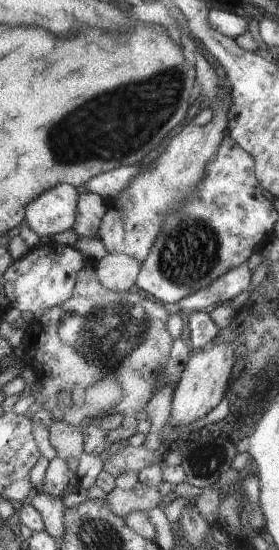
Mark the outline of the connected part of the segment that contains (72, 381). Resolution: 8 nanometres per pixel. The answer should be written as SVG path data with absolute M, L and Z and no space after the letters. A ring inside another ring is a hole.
M88 262L88 265L84 267L83 270L79 272L78 282L73 290L73 295L58 306L50 307L44 311L41 318L36 319L28 324L25 335L25 344L23 344L23 351L26 355L24 363L33 367L38 371L38 387L35 390L35 403L39 403L41 407L47 410L55 422L67 422L68 424L73 424L73 427L78 427L81 430L81 435L84 436L84 447L83 451L89 455L103 457L104 454L110 449L115 449L118 446L118 441L121 439L133 439L133 435L137 431L137 413L143 411L150 401L150 399L158 391L158 375L156 372L161 372L164 369L164 363L168 361L169 354L172 348L172 343L174 342L174 337L169 333L166 328L166 321L170 318L170 314L163 307L163 303L159 300L153 299L153 297L141 297L135 290L129 291L127 293L114 292L105 289L101 282L96 278L96 271L94 269L94 264ZM62 391L70 391L72 395L73 405L67 410L63 411L58 406L58 395ZM114 412L119 412L121 414L121 419L123 423L117 428L117 430L105 430L103 425L103 420L101 419L104 415L113 415Z

